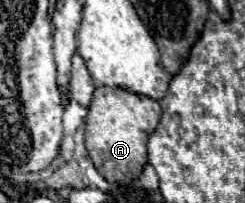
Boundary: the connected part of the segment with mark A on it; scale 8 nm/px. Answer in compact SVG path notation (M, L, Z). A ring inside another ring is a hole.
M98 87L94 91L94 99L88 107L88 119L86 119L86 149L98 173L112 187L118 187L122 183L140 177L148 161L146 155L148 135L156 129L156 123L160 121L160 111L162 109L158 101L128 93L124 89Z

